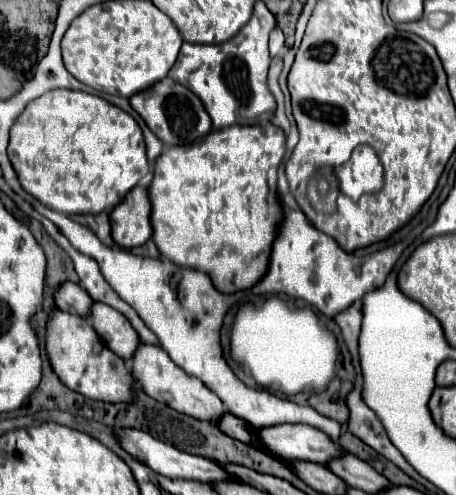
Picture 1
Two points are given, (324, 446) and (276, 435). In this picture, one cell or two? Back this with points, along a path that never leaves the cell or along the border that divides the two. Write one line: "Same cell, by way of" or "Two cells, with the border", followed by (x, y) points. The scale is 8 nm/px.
Same cell, by way of (323, 444)

